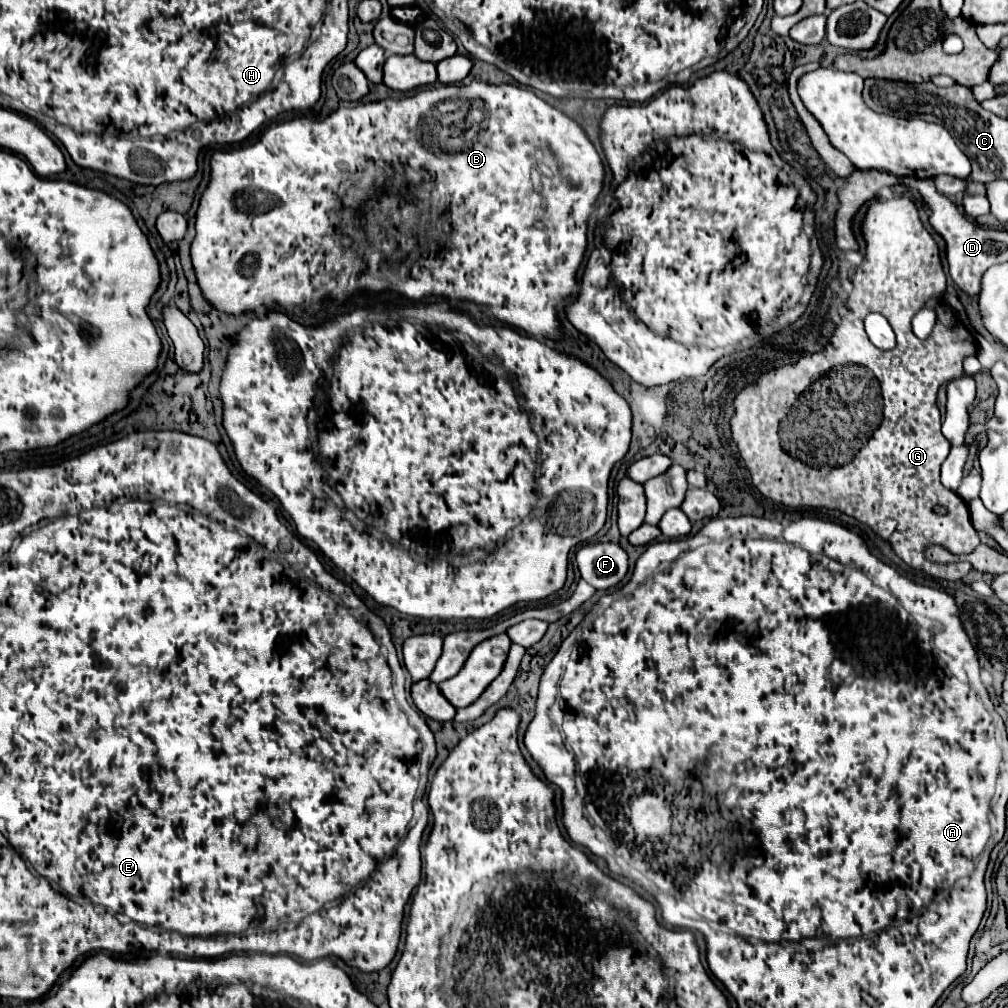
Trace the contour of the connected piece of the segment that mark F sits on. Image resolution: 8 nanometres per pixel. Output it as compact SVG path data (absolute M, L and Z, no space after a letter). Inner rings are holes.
M614 542L582 546L576 554L576 564L582 580L596 590L616 586L628 572L628 556Z

